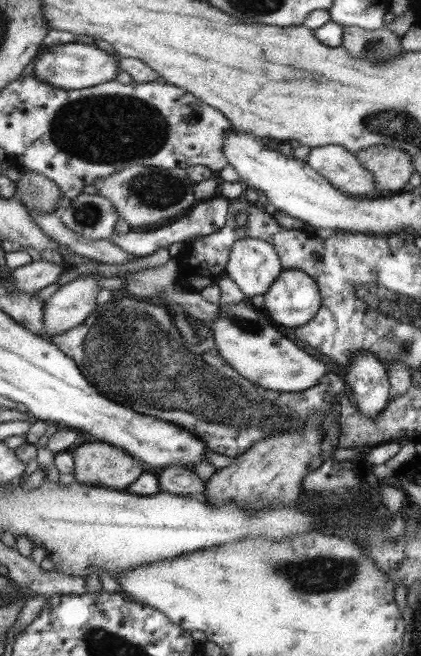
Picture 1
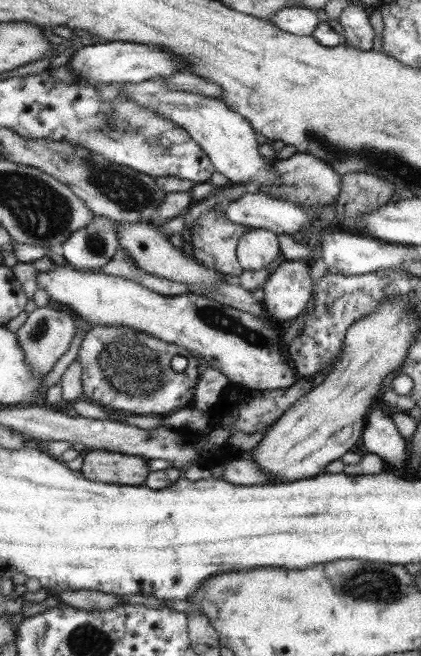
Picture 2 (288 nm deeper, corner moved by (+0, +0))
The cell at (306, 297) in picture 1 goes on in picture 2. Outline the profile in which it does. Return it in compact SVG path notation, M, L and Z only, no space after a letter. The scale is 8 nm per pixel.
M281 260L263 286L261 306L273 322L295 318L311 294L311 280L305 262Z

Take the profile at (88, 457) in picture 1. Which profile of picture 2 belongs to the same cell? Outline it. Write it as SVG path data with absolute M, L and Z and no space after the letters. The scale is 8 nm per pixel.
M101 450L83 452L83 476L93 482L105 482L115 486L143 486L147 480L149 468L137 456L121 456Z

